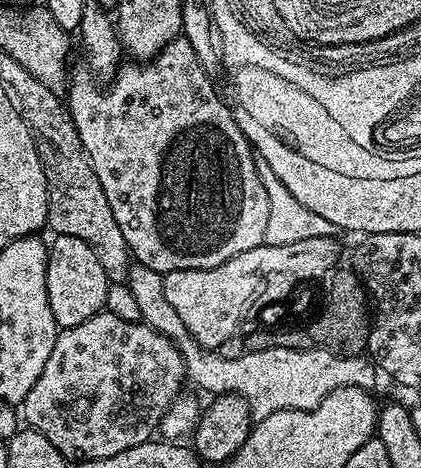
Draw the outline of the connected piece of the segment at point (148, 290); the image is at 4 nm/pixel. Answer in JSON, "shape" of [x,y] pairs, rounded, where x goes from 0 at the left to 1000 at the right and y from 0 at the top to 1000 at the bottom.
{"shape":[[[330,564],[306,566],[304,592],[299,596],[309,624],[318,624],[318,641],[328,647],[328,660],[337,667],[333,686],[347,690],[356,701],[385,709],[428,748],[437,763],[437,797],[449,818],[458,816],[475,833],[487,833],[494,846],[515,842],[563,842],[584,855],[589,870],[599,874],[601,895],[615,897],[641,889],[663,876],[743,876],[755,872],[765,850],[784,838],[793,838],[815,825],[857,825],[862,833],[881,835],[893,816],[898,791],[872,763],[865,761],[789,761],[777,769],[772,782],[760,782],[762,750],[751,744],[679,744],[653,739],[632,744],[622,752],[587,752],[580,761],[561,763],[558,769],[537,769],[537,763],[515,756],[489,739],[475,739],[466,720],[451,709],[449,699],[423,675],[413,650],[394,641],[390,630],[390,588],[371,577],[359,577]]]}

